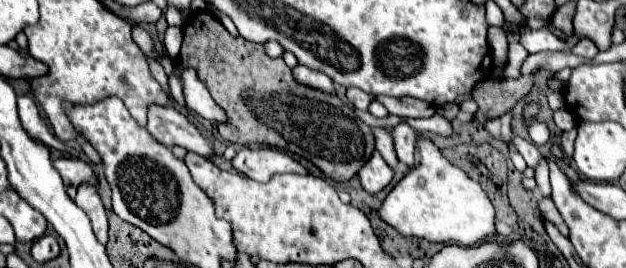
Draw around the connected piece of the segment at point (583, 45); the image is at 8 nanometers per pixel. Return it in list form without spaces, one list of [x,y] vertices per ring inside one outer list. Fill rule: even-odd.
[[[579,39],[577,45],[573,47],[573,53],[575,53],[575,55],[581,55],[581,57],[587,57],[587,59],[593,59],[593,57],[599,53],[599,49],[593,45],[593,41]]]

